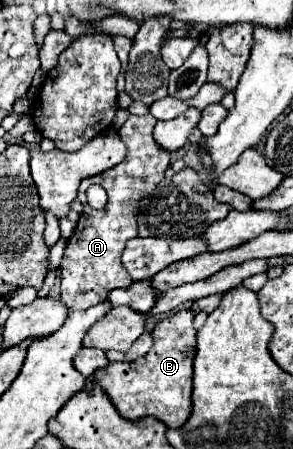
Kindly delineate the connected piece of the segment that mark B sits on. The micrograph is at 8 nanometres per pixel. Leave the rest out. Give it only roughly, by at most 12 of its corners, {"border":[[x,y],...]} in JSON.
{"border":[[192,309],[156,323],[132,363],[94,373],[122,417],[166,427],[192,409]]}

